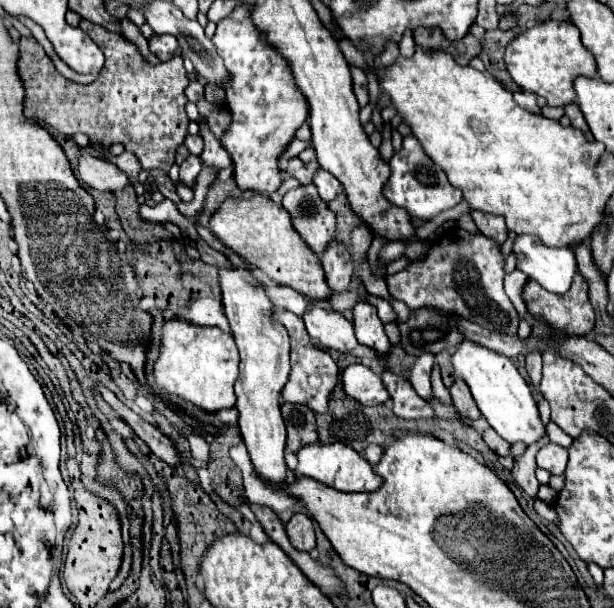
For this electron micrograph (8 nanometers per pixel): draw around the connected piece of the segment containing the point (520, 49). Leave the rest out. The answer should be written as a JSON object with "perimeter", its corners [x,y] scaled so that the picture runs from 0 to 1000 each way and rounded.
{"perimeter":[[[888,33],[845,53],[845,59],[822,79],[822,105],[842,141],[884,158],[894,174],[920,174],[933,168],[933,132],[940,125],[969,125],[972,118],[963,86],[956,86],[956,79],[946,72],[943,49],[930,36],[907,33]]]}

